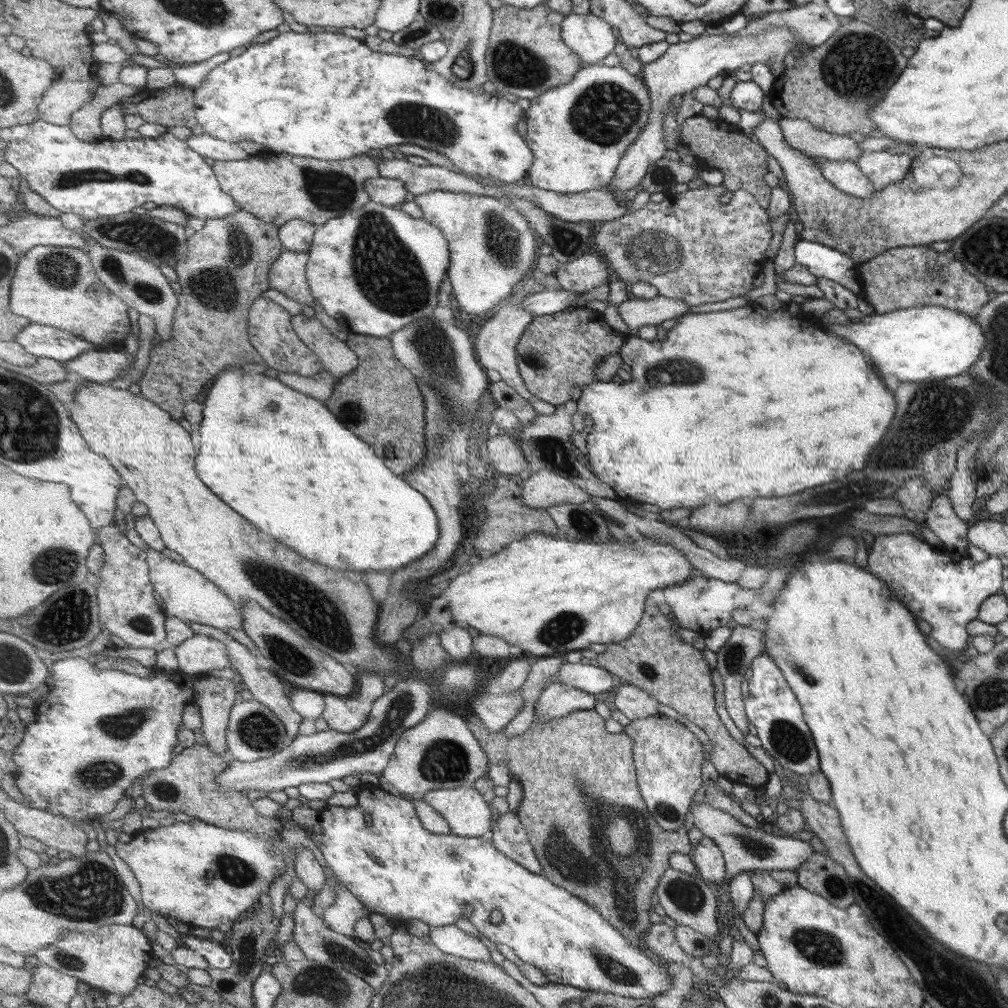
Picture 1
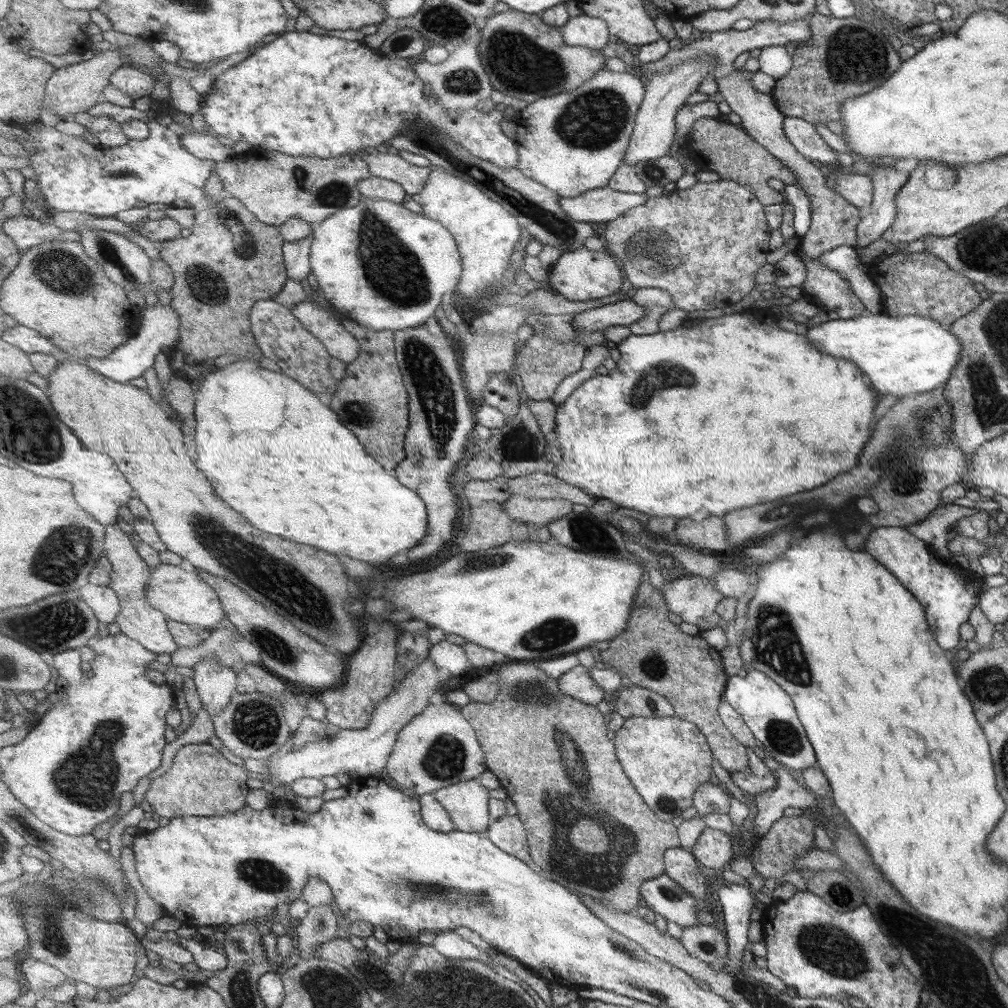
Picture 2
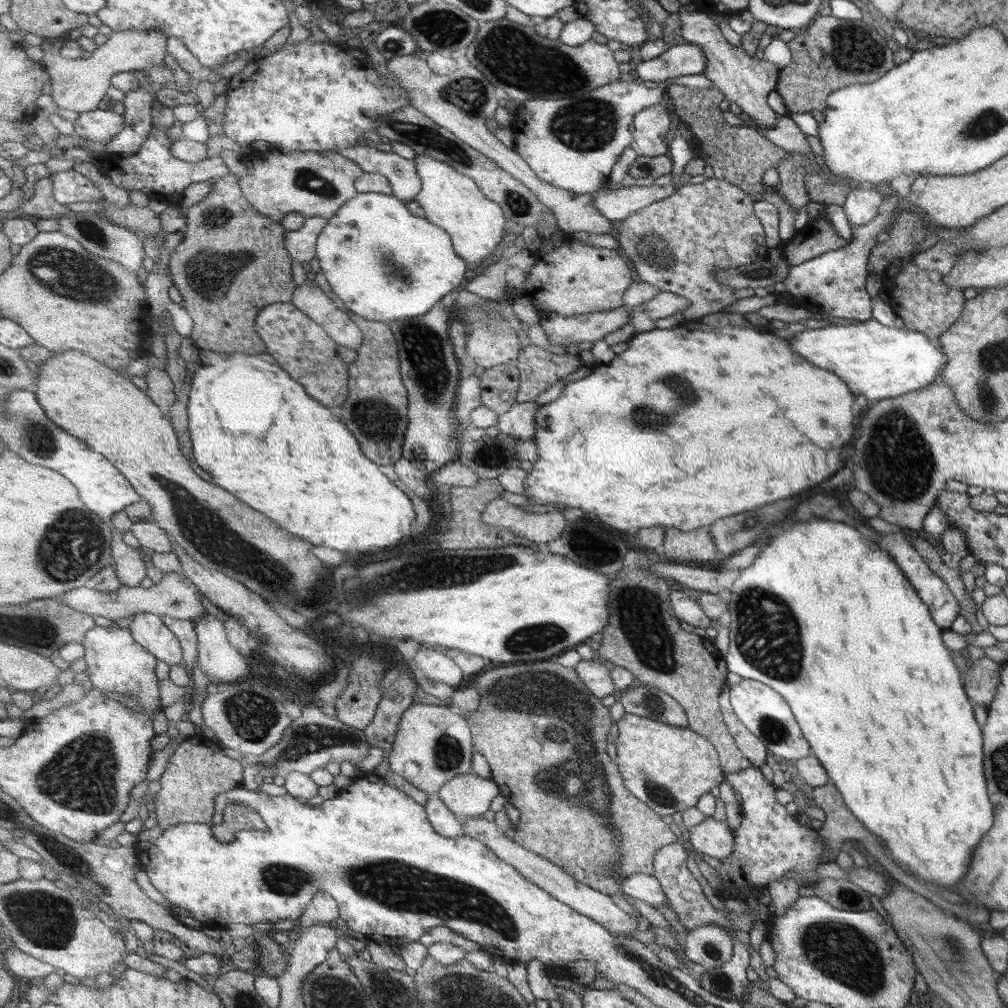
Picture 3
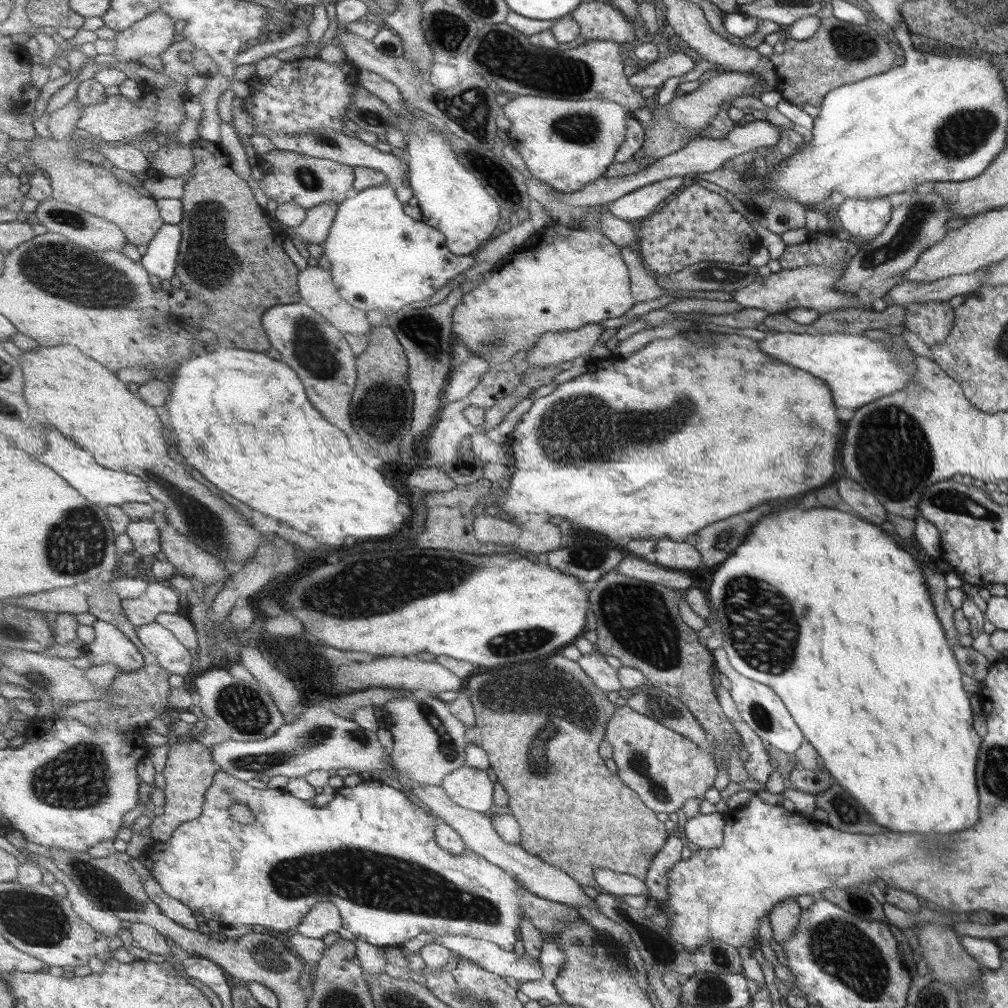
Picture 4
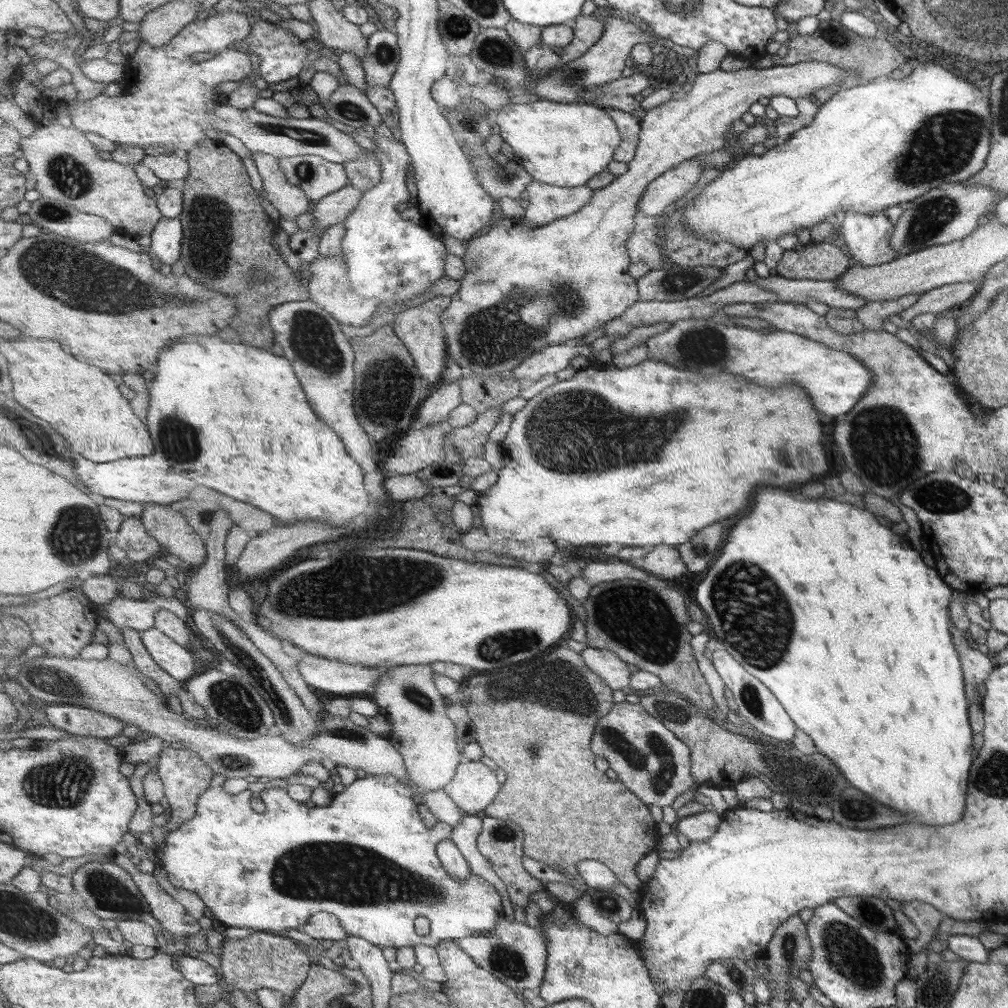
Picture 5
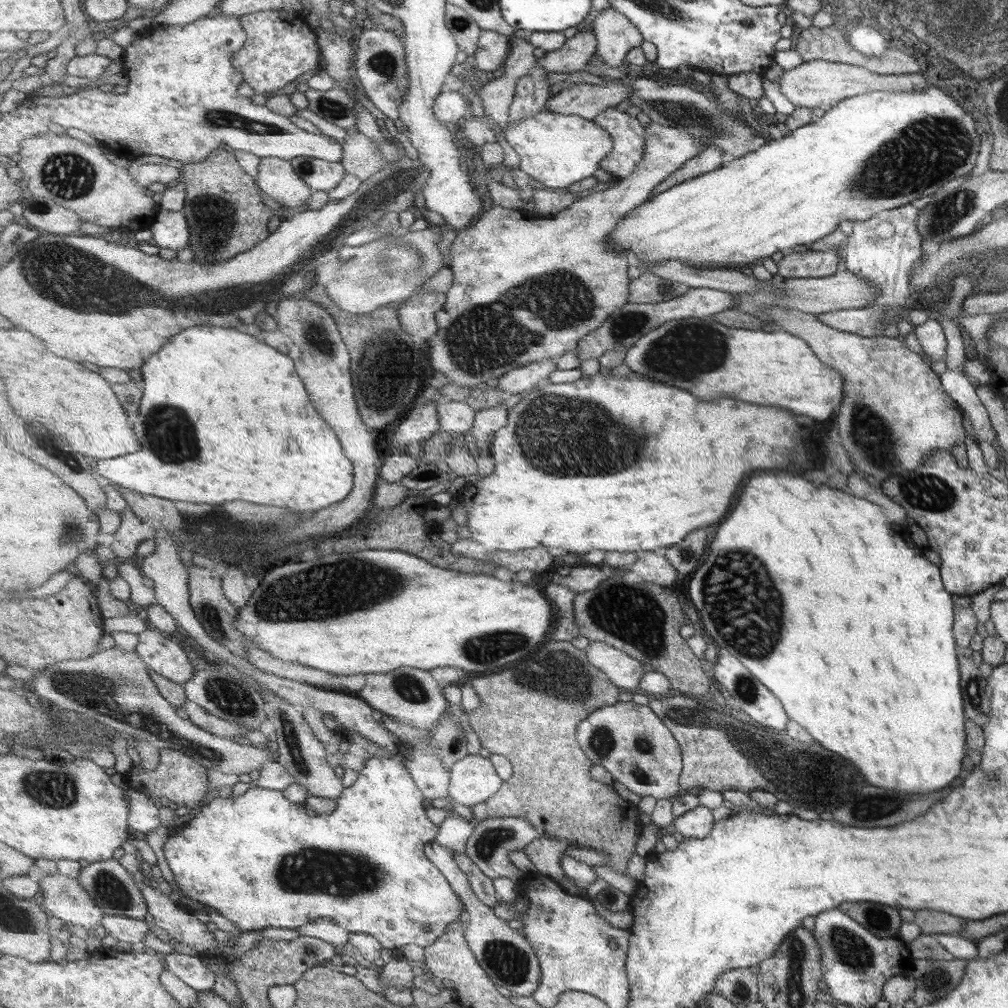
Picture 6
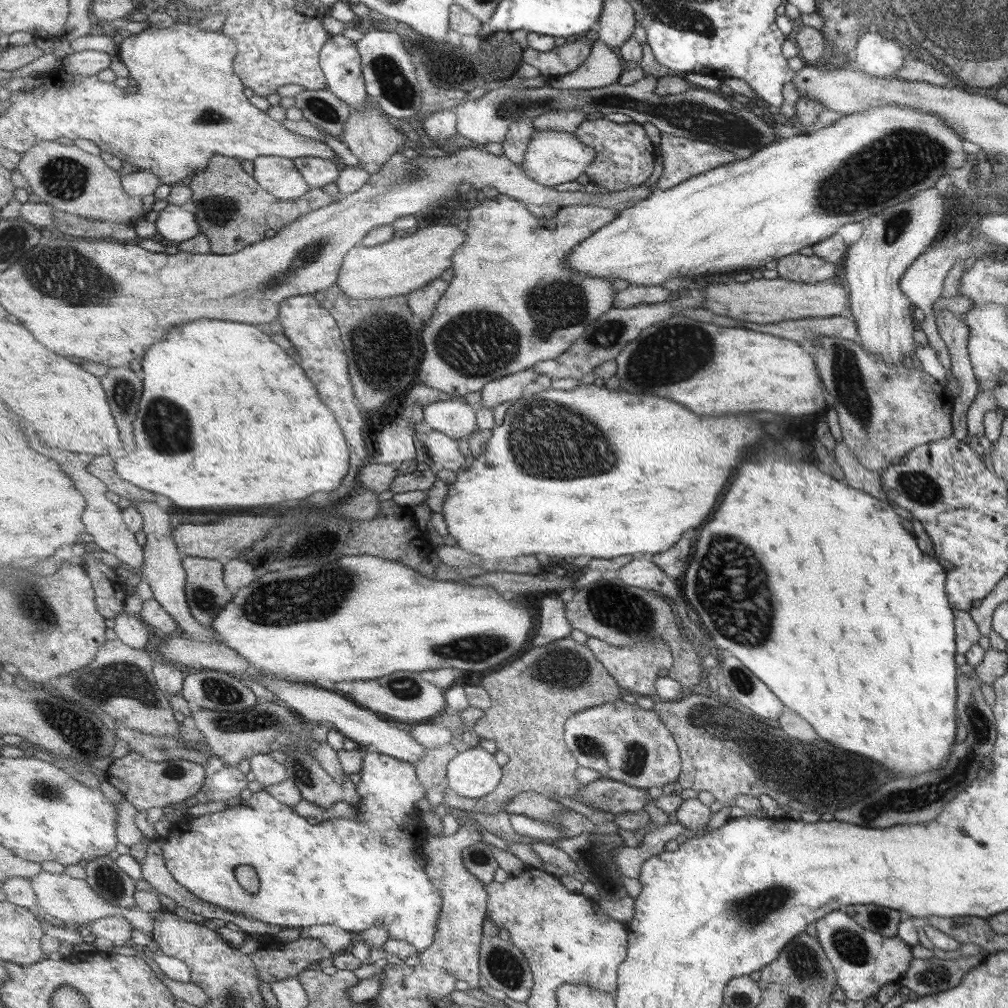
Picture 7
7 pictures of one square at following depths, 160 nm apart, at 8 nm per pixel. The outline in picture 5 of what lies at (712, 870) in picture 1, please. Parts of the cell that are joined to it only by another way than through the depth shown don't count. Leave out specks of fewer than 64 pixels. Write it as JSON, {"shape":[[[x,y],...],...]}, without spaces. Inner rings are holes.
{"shape":[[[707,810],[679,820],[676,831],[684,834],[689,841],[707,842],[722,823],[722,815],[714,810]]]}

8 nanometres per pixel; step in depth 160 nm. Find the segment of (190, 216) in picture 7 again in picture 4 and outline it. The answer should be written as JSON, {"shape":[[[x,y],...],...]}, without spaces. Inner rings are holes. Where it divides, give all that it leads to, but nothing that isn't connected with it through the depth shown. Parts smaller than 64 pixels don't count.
{"shape":[[[165,223],[141,260],[147,272],[161,280],[171,280],[179,267],[182,239],[181,224]]]}

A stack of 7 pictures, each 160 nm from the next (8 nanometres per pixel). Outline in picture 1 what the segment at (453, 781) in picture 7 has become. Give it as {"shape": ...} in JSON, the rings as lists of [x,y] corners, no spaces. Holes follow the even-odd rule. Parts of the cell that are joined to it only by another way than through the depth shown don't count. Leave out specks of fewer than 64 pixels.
{"shape":[[[471,785],[461,788],[455,788],[455,790],[437,790],[430,791],[423,799],[428,802],[436,811],[439,811],[448,821],[452,828],[452,833],[464,836],[464,837],[488,837],[494,822],[491,810],[489,806],[489,800],[487,794],[481,794],[479,790],[475,790]]]}

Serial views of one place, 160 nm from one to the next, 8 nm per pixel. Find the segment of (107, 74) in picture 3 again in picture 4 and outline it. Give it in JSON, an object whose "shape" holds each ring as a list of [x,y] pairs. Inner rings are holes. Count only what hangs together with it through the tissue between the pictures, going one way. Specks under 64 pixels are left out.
{"shape":[[[152,12],[131,28],[117,33],[115,40],[118,43],[113,55],[118,61],[113,65],[138,62],[145,55],[163,55],[179,38],[179,27],[177,20],[169,13]],[[75,95],[75,99],[74,99],[74,97],[71,98],[69,100],[69,102],[67,103],[67,105],[65,105],[62,108],[60,108],[59,110],[56,110],[55,112],[51,113],[51,115],[49,116],[49,119],[46,121],[46,123],[47,123],[47,125],[49,127],[49,130],[52,133],[53,138],[49,138],[49,137],[47,137],[47,138],[45,138],[45,137],[43,137],[43,138],[40,138],[40,137],[35,138],[33,140],[34,143],[31,144],[31,150],[30,150],[29,156],[31,157],[32,160],[34,160],[34,164],[38,168],[38,171],[45,172],[47,174],[47,176],[50,178],[50,181],[51,181],[51,184],[52,184],[52,187],[53,187],[53,190],[54,190],[54,198],[55,199],[63,201],[63,202],[66,202],[66,203],[69,203],[69,204],[72,204],[73,206],[77,206],[79,208],[82,208],[83,210],[86,210],[87,212],[90,212],[91,214],[94,214],[95,216],[110,220],[111,222],[114,222],[117,225],[117,227],[120,227],[121,230],[123,230],[123,233],[125,233],[125,237],[127,237],[127,241],[129,241],[129,243],[131,245],[133,245],[133,246],[147,245],[148,246],[155,239],[155,236],[157,236],[159,234],[159,230],[161,230],[161,228],[163,228],[163,225],[166,223],[164,221],[164,218],[162,217],[162,212],[160,211],[160,208],[158,207],[158,201],[155,200],[155,198],[153,198],[153,196],[149,196],[149,197],[143,196],[143,194],[140,194],[139,192],[137,192],[137,190],[135,190],[135,188],[133,188],[133,186],[131,186],[131,184],[126,184],[125,182],[123,182],[123,180],[119,180],[119,178],[117,178],[117,176],[115,176],[115,174],[113,174],[113,172],[111,172],[111,170],[105,170],[105,168],[101,167],[101,165],[94,165],[93,163],[90,163],[90,162],[85,161],[85,160],[81,160],[81,158],[79,158],[77,153],[82,151],[82,147],[80,145],[81,140],[79,138],[79,134],[81,133],[81,131],[78,128],[78,124],[79,124],[79,121],[80,121],[80,118],[83,116],[83,111],[84,111],[85,105],[81,104],[80,102],[77,102],[77,100],[76,100],[75,103],[72,103],[72,102],[70,102],[71,100],[76,100],[76,95]]]}

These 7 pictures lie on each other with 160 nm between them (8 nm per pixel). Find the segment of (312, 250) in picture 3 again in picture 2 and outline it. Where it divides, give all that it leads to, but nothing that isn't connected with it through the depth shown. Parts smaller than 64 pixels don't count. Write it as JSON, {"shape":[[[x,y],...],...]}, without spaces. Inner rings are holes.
{"shape":[[[314,232],[305,240],[299,240],[299,242],[286,241],[284,243],[284,258],[289,278],[300,282],[313,271],[311,266],[313,241],[315,241]]]}

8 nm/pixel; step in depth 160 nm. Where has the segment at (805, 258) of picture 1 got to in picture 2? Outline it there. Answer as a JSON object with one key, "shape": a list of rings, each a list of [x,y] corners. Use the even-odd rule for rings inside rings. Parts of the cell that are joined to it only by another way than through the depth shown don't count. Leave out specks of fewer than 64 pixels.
{"shape":[[[839,246],[838,248],[833,248],[827,252],[823,252],[823,255],[821,257],[817,257],[817,259],[811,259],[811,260],[819,260],[823,266],[827,266],[829,270],[833,270],[833,272],[837,272],[837,274],[840,275],[842,279],[846,280],[846,283],[849,283],[849,286],[851,287],[851,292],[857,296],[857,299],[861,302],[861,305],[864,307],[865,313],[868,314],[882,314],[881,310],[881,295],[878,290],[878,286],[873,282],[872,278],[868,275],[866,271],[866,267],[861,265],[861,262],[859,262],[859,258],[855,252],[855,249],[851,246]]]}

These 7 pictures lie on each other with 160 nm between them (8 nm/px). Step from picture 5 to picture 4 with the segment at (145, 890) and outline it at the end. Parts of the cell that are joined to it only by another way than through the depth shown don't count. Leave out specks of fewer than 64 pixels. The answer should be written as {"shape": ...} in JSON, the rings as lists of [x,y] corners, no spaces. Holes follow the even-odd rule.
{"shape":[[[152,874],[144,876],[142,880],[147,894],[155,904],[159,905],[165,916],[172,918],[189,930],[199,930],[199,922],[195,920],[195,913],[190,905],[183,904],[183,901],[169,896],[162,884],[159,884],[159,881]]]}

